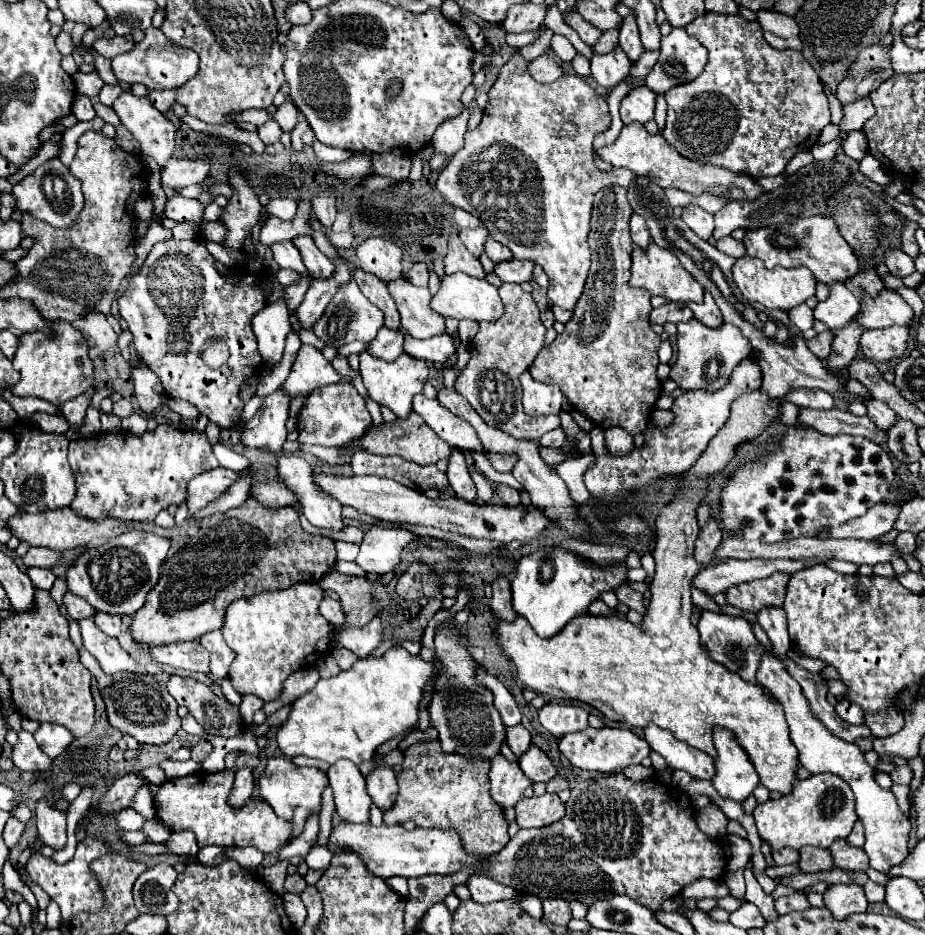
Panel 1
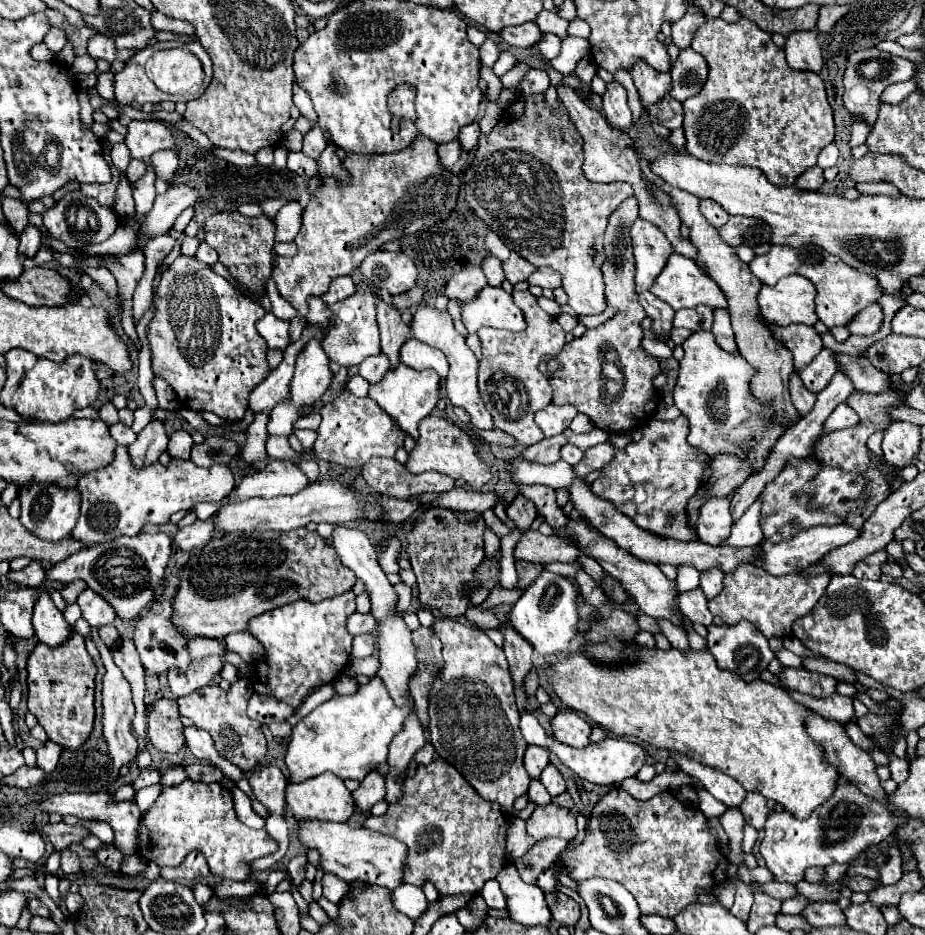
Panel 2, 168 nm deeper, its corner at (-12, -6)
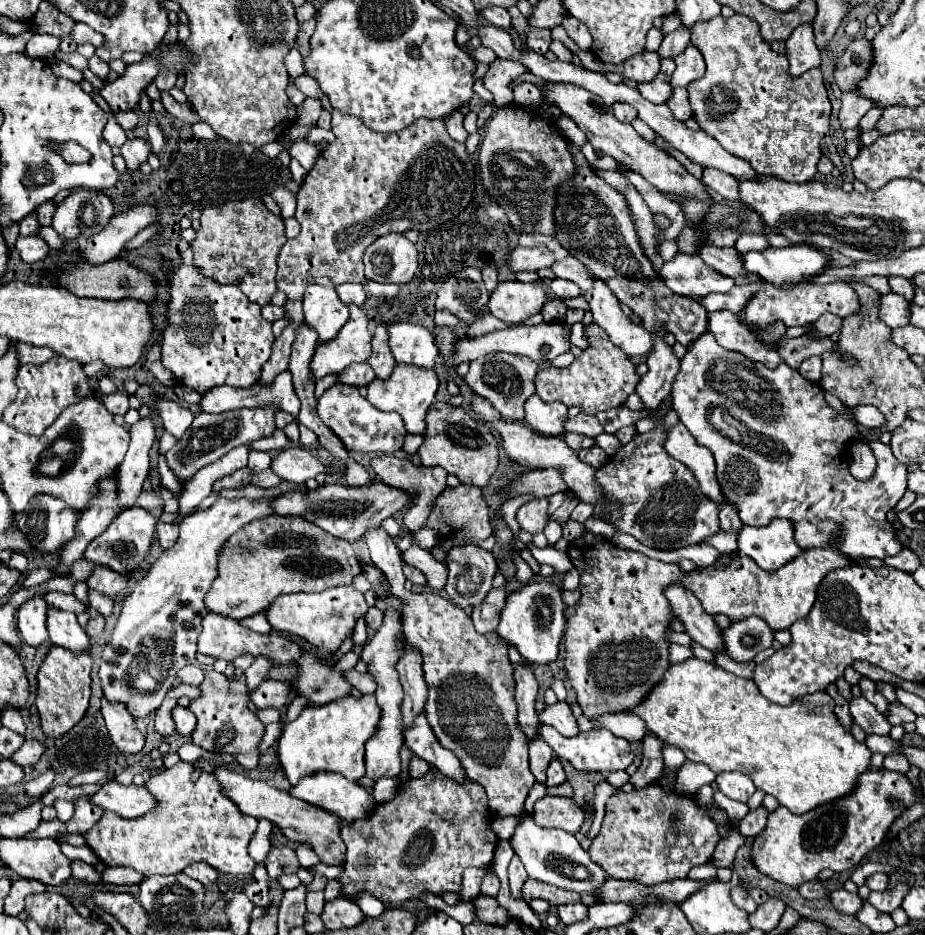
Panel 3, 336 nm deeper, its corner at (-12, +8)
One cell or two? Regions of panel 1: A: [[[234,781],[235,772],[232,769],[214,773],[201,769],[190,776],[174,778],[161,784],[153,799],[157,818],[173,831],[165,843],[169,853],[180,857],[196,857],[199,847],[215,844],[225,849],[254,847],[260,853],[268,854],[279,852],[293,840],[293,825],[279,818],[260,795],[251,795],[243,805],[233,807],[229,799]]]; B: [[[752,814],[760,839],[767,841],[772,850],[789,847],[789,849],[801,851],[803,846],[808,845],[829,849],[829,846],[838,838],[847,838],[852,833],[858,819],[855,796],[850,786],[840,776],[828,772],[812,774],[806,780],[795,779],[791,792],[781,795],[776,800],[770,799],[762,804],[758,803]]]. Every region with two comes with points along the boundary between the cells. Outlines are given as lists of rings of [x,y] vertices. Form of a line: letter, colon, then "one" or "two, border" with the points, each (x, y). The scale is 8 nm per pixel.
A: two, border (173, 832), (190, 829), (195, 834), (198, 847)
B: one

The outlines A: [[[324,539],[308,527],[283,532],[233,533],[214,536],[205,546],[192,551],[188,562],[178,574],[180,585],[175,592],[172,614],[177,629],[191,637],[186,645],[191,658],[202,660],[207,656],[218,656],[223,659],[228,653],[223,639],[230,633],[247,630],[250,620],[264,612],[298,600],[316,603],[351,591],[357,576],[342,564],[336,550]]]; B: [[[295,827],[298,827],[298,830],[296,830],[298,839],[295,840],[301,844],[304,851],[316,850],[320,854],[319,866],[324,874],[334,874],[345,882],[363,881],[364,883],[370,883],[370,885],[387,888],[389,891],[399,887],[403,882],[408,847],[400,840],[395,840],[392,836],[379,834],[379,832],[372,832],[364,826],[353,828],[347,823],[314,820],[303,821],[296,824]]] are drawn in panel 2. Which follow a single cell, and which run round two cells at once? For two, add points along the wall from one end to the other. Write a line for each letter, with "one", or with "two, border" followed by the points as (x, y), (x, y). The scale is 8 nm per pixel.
A: two, border (191, 637), (201, 635), (204, 638), (222, 639)
B: one

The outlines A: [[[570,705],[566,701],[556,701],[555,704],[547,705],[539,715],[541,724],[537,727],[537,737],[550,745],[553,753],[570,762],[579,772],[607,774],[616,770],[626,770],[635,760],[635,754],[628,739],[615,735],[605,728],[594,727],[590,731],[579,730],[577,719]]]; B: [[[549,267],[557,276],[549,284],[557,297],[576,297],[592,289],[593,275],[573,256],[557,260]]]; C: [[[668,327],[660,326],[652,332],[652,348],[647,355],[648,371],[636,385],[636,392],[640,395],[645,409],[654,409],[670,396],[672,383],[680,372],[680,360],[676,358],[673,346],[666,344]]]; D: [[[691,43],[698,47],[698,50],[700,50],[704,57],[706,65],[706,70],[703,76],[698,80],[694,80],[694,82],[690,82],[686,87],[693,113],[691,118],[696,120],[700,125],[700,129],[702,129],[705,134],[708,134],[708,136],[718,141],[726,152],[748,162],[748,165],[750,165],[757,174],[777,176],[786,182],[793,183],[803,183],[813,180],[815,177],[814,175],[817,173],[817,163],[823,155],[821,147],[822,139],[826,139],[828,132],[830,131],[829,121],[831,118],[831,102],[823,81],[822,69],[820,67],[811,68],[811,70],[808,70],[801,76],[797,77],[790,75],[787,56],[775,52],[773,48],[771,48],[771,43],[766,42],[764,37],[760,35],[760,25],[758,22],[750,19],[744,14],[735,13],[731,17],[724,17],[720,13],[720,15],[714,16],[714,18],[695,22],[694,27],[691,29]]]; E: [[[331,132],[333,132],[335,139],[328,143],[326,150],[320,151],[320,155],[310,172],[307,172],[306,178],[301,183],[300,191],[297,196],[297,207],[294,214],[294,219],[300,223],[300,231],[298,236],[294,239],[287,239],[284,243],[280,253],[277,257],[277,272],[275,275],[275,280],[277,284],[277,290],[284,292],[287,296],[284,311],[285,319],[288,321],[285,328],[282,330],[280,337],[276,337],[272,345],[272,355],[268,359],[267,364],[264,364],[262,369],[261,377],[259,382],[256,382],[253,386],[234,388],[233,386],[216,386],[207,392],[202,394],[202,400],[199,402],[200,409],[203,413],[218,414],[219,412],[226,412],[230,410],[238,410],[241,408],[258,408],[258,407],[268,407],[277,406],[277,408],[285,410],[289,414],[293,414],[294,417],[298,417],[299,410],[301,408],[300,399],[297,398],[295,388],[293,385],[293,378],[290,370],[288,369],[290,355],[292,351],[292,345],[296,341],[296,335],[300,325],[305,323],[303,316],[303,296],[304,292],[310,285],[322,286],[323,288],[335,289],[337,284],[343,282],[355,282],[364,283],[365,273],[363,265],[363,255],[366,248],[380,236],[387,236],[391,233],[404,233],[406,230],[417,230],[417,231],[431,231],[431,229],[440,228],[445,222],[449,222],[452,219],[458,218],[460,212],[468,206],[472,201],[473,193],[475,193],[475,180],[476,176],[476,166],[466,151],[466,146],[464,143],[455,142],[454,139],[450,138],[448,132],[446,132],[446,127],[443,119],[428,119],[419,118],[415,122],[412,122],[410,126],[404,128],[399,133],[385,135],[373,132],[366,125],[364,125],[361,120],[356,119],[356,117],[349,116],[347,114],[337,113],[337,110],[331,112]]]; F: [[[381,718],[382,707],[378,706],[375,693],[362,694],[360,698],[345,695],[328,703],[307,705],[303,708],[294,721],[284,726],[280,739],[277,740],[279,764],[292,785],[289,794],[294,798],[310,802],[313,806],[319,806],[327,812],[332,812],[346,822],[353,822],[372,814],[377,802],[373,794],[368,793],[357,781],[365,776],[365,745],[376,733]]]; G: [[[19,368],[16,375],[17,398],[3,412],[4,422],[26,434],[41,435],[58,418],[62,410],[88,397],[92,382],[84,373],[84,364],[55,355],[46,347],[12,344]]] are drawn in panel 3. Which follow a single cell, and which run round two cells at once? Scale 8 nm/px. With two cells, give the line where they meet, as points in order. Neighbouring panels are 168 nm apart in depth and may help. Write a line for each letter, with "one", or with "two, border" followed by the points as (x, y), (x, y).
A: two, border (541, 724), (551, 725), (566, 736), (571, 736), (581, 731)
B: two, border (557, 277), (571, 280), (581, 292)
C: one
D: one
E: two, border (287, 369), (280, 371), (267, 383), (259, 382)
F: two, border (356, 781), (348, 779), (339, 772), (319, 770), (305, 773), (292, 786)
G: two, border (55, 355), (41, 363), (24, 363), (19, 365)

